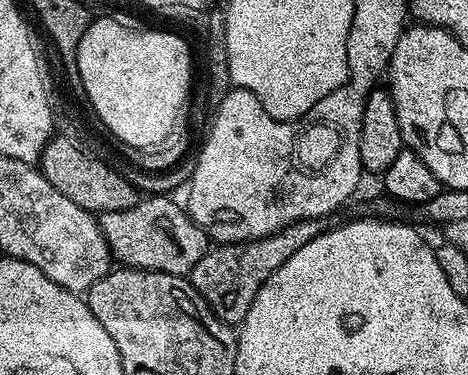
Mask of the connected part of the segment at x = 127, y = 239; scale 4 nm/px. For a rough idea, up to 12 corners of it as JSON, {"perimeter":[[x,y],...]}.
{"perimeter":[[148,195],[99,214],[129,269],[188,275],[210,249],[183,204]]}

